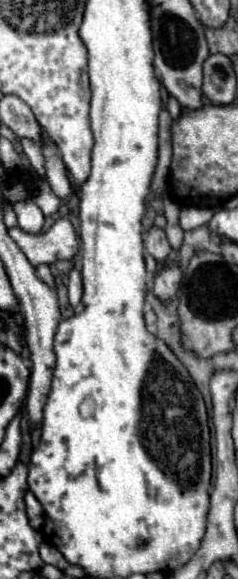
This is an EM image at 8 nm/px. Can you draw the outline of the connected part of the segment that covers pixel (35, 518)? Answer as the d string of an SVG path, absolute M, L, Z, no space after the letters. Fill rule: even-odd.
M33 492L25 494L25 506L27 506L27 516L33 528L41 528L43 526L43 508L39 504L39 500L33 496Z

